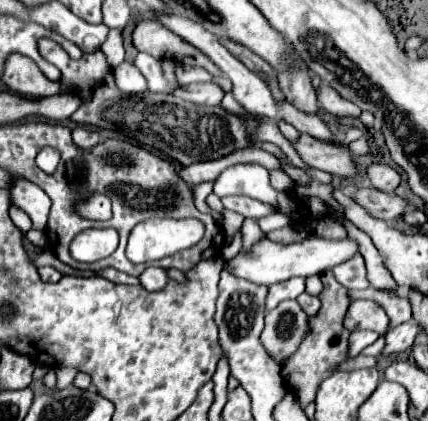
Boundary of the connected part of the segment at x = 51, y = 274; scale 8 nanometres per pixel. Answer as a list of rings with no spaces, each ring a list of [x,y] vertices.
[[[39,266],[39,276],[43,282],[59,282],[63,274],[59,270],[55,270],[53,266]]]

